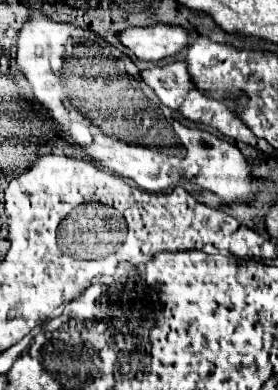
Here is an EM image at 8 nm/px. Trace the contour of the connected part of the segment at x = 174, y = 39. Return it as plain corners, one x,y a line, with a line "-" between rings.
155,24
149,28
127,28
121,32
119,42
131,50
137,60
159,62
179,54
187,46
187,30
181,26

